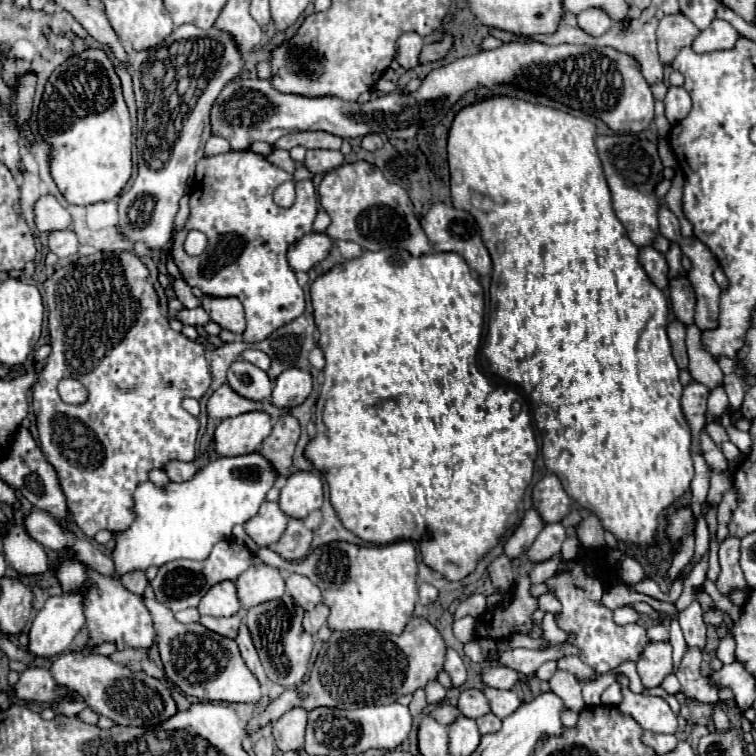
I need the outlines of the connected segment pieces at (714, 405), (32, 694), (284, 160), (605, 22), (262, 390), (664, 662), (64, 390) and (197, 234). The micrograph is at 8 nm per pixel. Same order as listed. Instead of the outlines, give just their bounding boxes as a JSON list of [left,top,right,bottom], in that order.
[[707,387,729,421],[13,667,65,701],[267,149,295,173],[577,9,613,37],[227,359,271,401],[637,641,673,689],[58,378,89,405],[184,231,207,256]]

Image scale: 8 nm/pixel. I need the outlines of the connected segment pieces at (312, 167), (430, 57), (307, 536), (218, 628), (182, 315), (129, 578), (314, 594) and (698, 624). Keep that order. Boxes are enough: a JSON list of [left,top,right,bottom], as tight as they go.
[[303,149,343,173],[419,37,453,65],[273,519,313,561],[201,609,245,639],[177,307,209,327],[119,571,147,595],[285,573,321,611],[679,601,707,647]]

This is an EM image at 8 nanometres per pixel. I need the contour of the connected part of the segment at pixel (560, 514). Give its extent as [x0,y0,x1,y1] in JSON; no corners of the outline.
[531,475,571,523]

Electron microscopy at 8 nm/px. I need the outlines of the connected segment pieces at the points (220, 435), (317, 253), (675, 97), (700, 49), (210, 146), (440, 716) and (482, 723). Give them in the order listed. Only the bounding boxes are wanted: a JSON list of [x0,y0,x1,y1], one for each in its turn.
[[215,411,273,457],[287,233,331,271],[665,87,691,123],[691,19,739,53],[205,137,231,155],[429,705,459,725],[475,713,501,735]]

